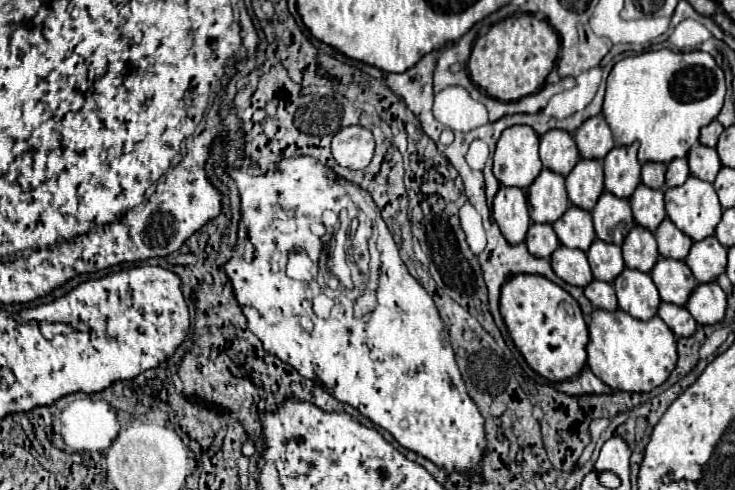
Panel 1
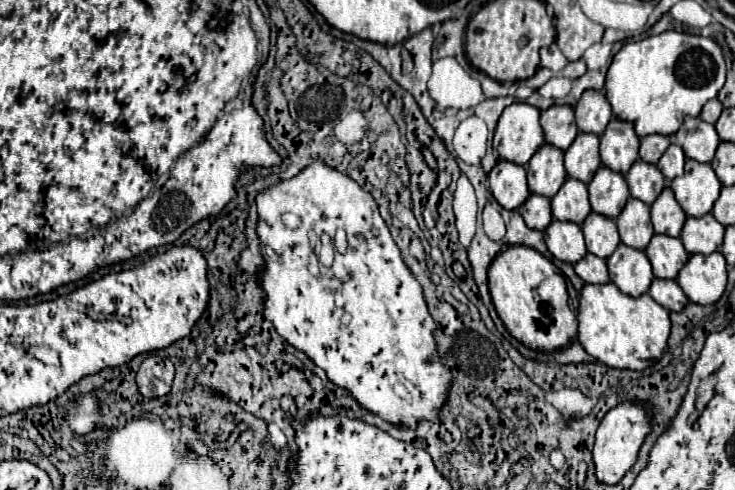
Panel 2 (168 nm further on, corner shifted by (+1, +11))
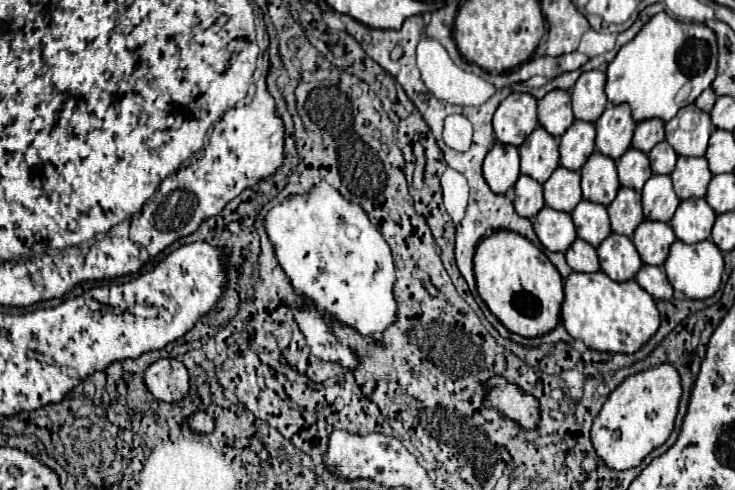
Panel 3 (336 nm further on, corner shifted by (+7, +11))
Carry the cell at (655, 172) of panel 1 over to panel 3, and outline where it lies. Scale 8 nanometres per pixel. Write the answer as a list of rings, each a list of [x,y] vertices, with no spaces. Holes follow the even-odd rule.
[[[645,120],[639,122],[633,136],[633,148],[641,152],[651,152],[651,148],[665,140],[663,134],[663,122],[661,120]]]

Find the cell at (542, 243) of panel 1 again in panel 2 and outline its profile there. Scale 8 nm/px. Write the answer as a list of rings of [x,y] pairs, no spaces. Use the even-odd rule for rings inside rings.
[[[529,194],[529,198],[519,208],[519,212],[521,212],[525,224],[533,230],[545,230],[553,220],[551,200],[547,196],[539,196],[539,194]]]

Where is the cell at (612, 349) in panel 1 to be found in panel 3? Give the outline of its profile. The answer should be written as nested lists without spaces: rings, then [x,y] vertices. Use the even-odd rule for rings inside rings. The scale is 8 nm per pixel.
[[[573,272],[565,280],[565,302],[561,306],[561,324],[575,340],[581,340],[591,350],[609,352],[609,354],[635,354],[655,336],[655,332],[659,330],[661,318],[659,318],[655,300],[647,292],[643,292],[643,288],[639,288],[635,280],[619,284],[619,282],[613,282],[605,272],[595,272],[595,274]]]

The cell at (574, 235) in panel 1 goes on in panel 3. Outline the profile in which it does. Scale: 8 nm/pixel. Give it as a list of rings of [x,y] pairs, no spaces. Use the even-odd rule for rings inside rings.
[[[559,166],[551,178],[543,184],[545,188],[545,204],[559,212],[573,212],[575,206],[583,200],[579,186],[579,172],[571,172]]]

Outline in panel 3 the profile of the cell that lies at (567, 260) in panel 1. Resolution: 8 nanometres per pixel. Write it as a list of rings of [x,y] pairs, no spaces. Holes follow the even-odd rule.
[[[547,206],[535,216],[533,228],[541,244],[551,252],[567,252],[567,248],[577,240],[571,214],[555,212]]]

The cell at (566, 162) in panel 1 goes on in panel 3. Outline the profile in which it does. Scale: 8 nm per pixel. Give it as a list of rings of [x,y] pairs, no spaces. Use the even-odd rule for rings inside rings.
[[[553,90],[545,98],[539,100],[537,108],[539,124],[551,134],[551,136],[563,136],[567,128],[573,124],[573,112],[571,112],[571,96],[565,90]]]

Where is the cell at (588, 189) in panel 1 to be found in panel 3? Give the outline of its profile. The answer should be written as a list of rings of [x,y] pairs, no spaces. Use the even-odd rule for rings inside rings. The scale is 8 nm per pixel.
[[[575,120],[573,126],[561,136],[559,154],[561,166],[567,170],[581,170],[587,158],[593,154],[595,146],[595,126],[591,122]]]

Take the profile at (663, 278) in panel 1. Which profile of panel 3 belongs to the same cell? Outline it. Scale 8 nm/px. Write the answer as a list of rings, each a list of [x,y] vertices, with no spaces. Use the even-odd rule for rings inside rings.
[[[649,220],[641,222],[633,234],[633,244],[643,264],[659,266],[659,268],[663,268],[667,260],[667,252],[675,240],[677,240],[675,232],[669,224],[659,224]]]

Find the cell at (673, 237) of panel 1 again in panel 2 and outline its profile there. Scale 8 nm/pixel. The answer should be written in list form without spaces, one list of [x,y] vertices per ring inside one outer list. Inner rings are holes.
[[[665,186],[663,192],[657,196],[657,200],[651,204],[651,222],[655,232],[667,234],[667,236],[679,236],[685,220],[687,220],[687,214],[677,204],[673,190]]]

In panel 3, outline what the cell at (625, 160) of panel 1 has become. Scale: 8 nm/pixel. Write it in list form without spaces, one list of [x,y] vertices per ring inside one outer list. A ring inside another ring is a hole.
[[[607,104],[603,116],[595,122],[595,128],[595,150],[599,150],[601,154],[619,160],[631,148],[635,122],[627,104]]]

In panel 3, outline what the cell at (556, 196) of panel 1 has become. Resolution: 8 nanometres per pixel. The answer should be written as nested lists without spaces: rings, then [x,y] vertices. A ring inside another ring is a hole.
[[[535,128],[519,146],[521,174],[545,184],[555,168],[559,168],[559,144],[545,128]]]

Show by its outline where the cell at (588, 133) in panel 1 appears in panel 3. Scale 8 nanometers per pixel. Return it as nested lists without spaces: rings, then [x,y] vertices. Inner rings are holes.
[[[591,70],[583,72],[575,86],[571,88],[571,104],[573,104],[573,116],[575,120],[583,122],[595,122],[603,114],[603,108],[607,108],[607,96],[605,96],[605,72]]]

